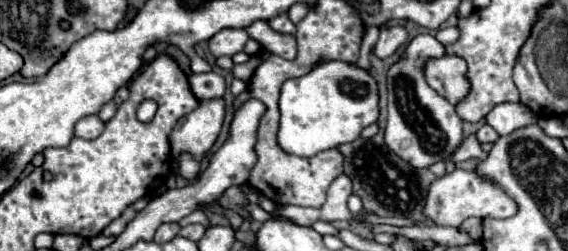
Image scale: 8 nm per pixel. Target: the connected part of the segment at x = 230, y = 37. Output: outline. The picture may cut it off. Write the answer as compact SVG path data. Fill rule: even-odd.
M225 29L225 31L219 31L217 35L213 35L209 39L209 49L211 49L211 53L215 57L223 57L223 55L233 57L235 53L243 51L247 39L249 39L247 31L241 31L241 29Z

